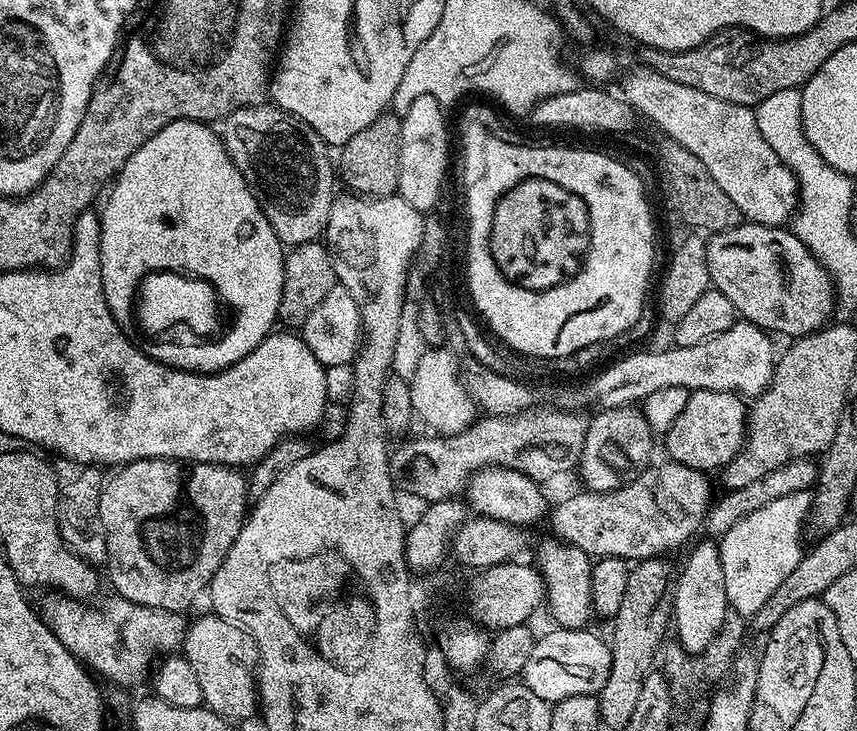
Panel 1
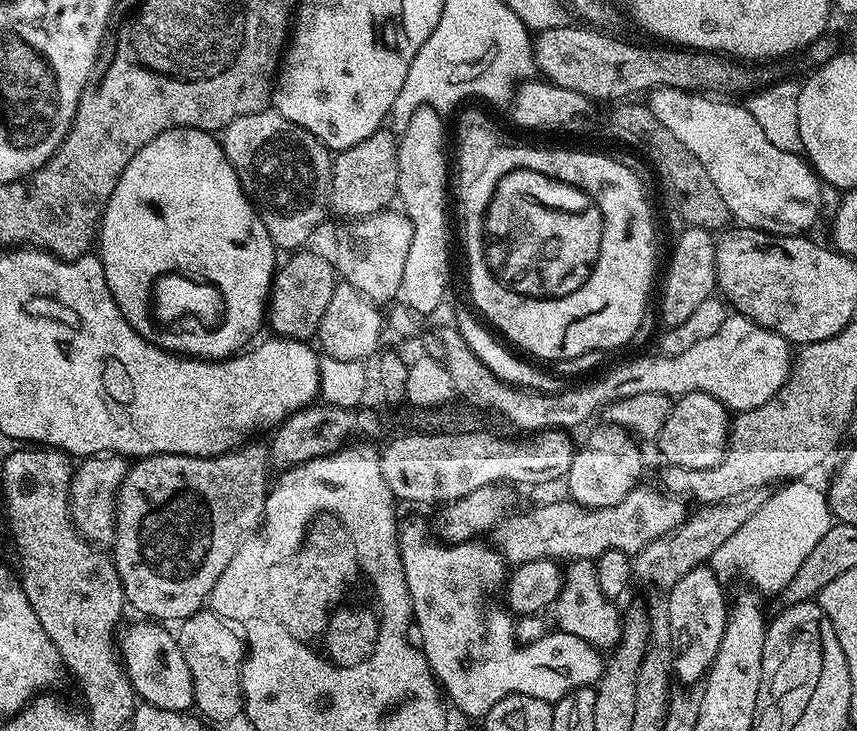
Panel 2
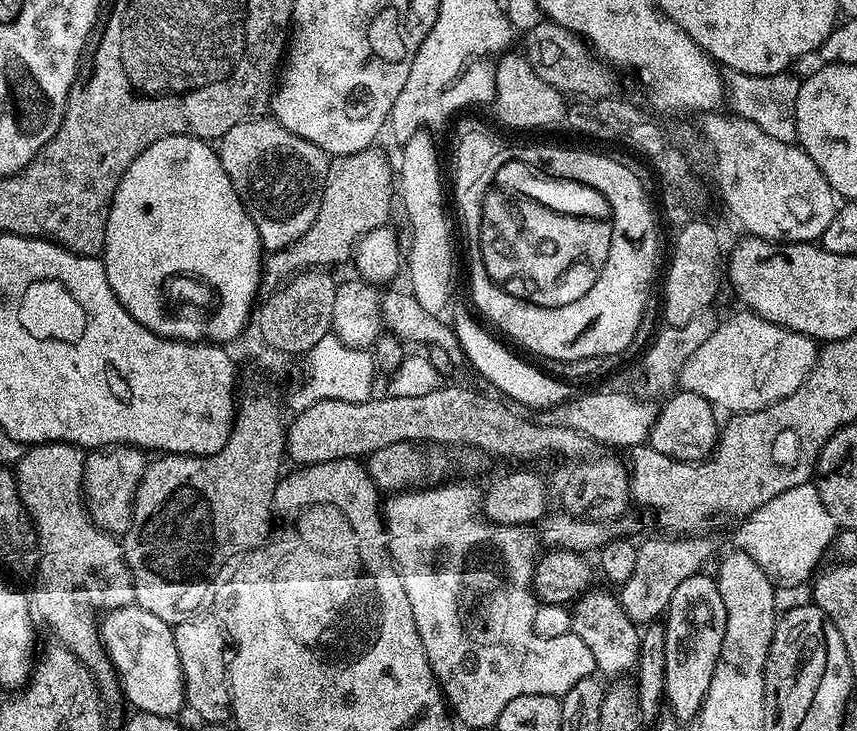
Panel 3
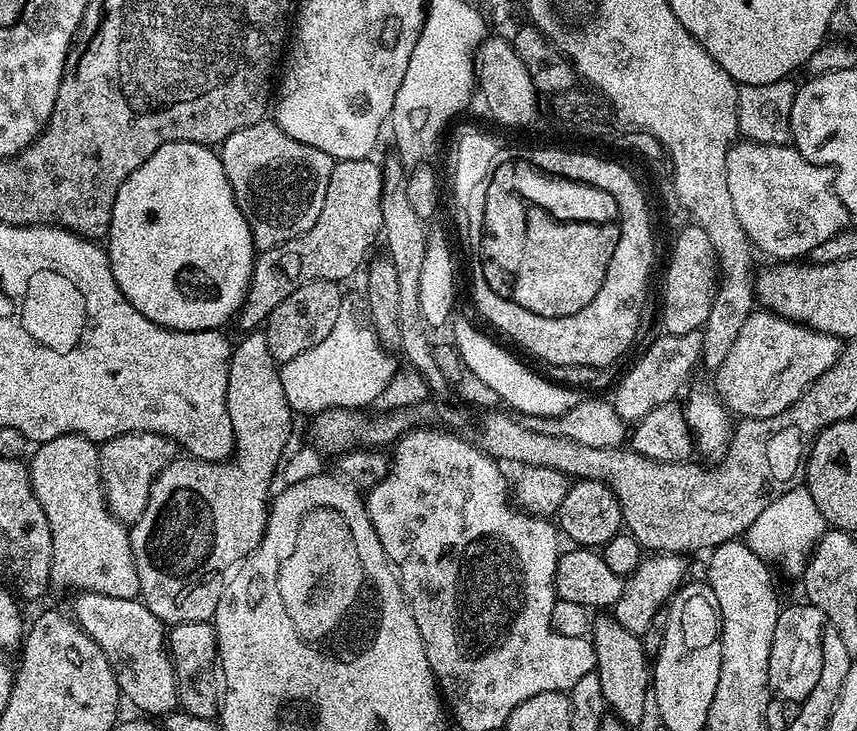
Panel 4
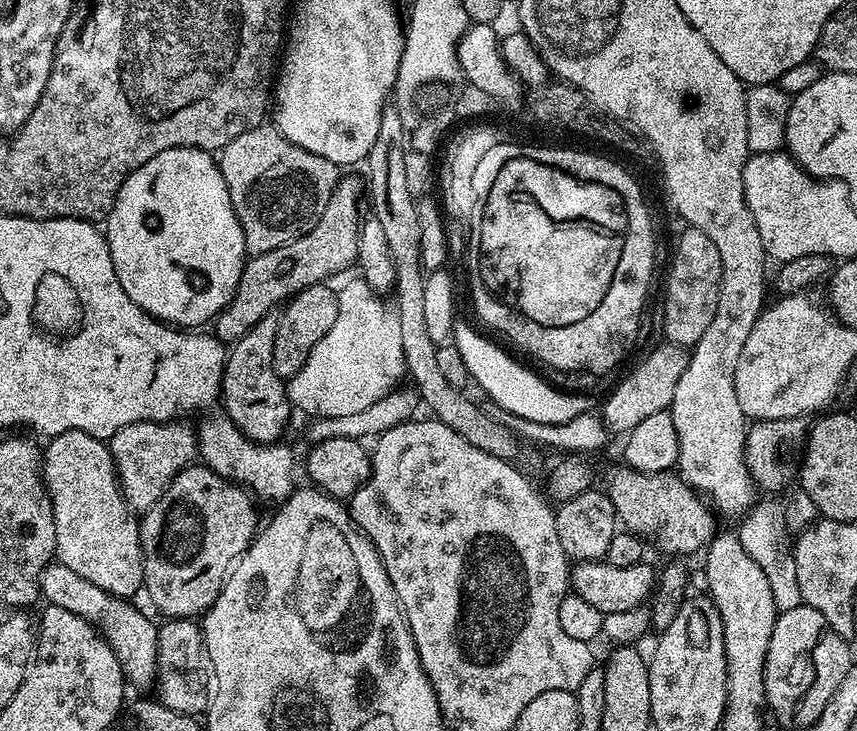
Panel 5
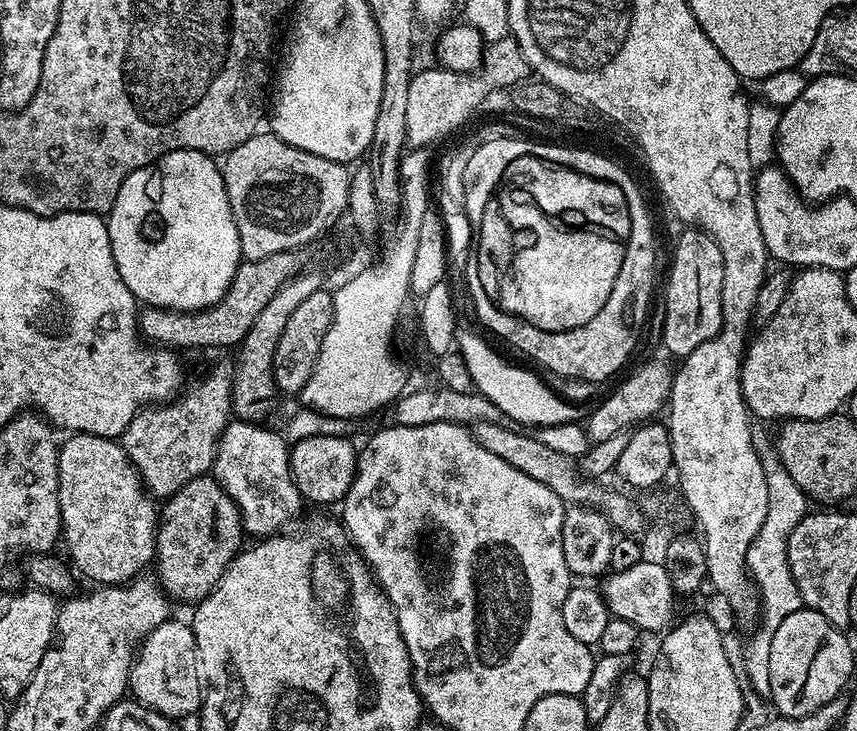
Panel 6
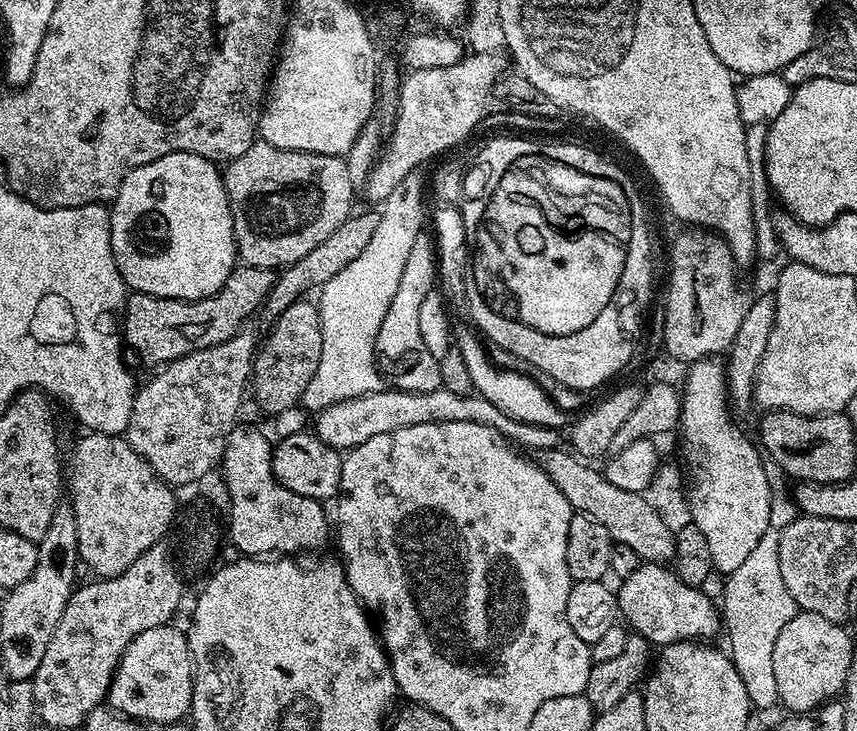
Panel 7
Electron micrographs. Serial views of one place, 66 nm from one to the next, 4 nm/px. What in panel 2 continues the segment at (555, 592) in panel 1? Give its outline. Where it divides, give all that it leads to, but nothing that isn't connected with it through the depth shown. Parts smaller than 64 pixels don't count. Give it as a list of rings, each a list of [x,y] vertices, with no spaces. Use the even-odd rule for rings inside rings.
[[[574,560],[563,569],[564,585],[556,603],[555,627],[559,631],[570,634],[574,638],[582,638],[591,648],[612,650],[620,643],[620,635],[624,629],[621,609],[616,609],[617,601],[613,597],[602,594],[602,586],[598,586],[598,574],[595,563],[591,560]]]

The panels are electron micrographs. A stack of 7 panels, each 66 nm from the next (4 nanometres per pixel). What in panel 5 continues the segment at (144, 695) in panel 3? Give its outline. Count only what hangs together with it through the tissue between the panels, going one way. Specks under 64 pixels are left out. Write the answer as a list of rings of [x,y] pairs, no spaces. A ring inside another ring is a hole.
[[[53,562],[40,575],[40,595],[48,604],[62,606],[83,620],[88,620],[104,636],[104,641],[114,650],[124,671],[125,681],[136,688],[148,688],[157,683],[156,659],[158,658],[158,628],[144,612],[124,598],[111,596],[106,590],[98,590],[94,582],[86,582],[79,574],[74,574],[70,566]]]

